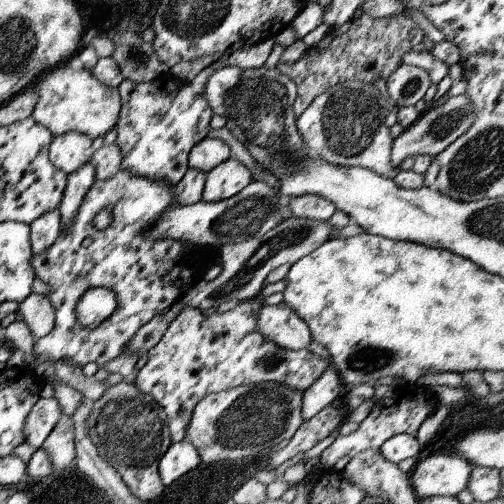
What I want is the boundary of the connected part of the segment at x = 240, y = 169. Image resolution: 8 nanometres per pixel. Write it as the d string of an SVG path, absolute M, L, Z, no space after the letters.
M230 157L206 173L202 201L220 202L226 200L252 182L250 170L237 159Z

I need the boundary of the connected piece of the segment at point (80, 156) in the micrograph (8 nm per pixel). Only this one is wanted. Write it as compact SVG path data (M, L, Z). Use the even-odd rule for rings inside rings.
M66 132L55 136L49 146L50 162L54 164L54 168L67 175L74 174L91 161L94 154L92 141L89 136L79 132Z

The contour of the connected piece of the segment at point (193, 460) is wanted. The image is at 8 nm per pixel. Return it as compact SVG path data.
M184 439L183 441L171 444L166 449L166 454L159 459L159 472L162 482L170 486L183 474L197 468L201 463L198 450L194 445Z

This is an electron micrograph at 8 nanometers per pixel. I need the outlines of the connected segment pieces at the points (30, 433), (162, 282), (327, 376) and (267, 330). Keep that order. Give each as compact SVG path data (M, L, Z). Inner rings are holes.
M55 397L39 399L24 422L24 442L41 450L46 437L56 428L60 414L62 406Z
M122 168L108 180L95 180L66 234L60 232L48 252L32 255L30 264L35 276L50 286L49 297L55 312L53 331L34 341L33 361L26 366L37 379L62 358L72 360L76 367L83 367L88 362L104 366L126 350L128 340L132 340L144 324L158 312L168 310L176 300L182 300L182 296L204 278L215 255L205 246L166 238L152 240L146 236L156 220L174 203L174 188L166 180L140 178ZM102 210L112 214L112 223L105 230L98 230L94 218ZM100 286L114 290L118 308L98 328L88 330L76 320L76 300L88 289Z
M331 364L324 374L306 390L303 398L302 418L304 421L314 418L322 408L341 400L343 381L339 372Z
M263 304L256 326L260 334L276 346L292 351L307 349L312 344L311 330L288 304Z

